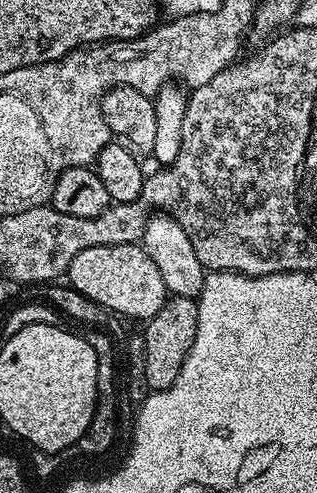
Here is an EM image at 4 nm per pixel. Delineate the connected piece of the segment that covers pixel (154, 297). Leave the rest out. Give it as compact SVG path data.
M134 243L82 249L82 253L70 261L66 279L78 293L90 297L90 301L102 305L108 311L115 311L121 317L129 315L141 321L155 317L162 309L164 300L169 298L162 273L158 273L158 265L150 261L143 246Z

